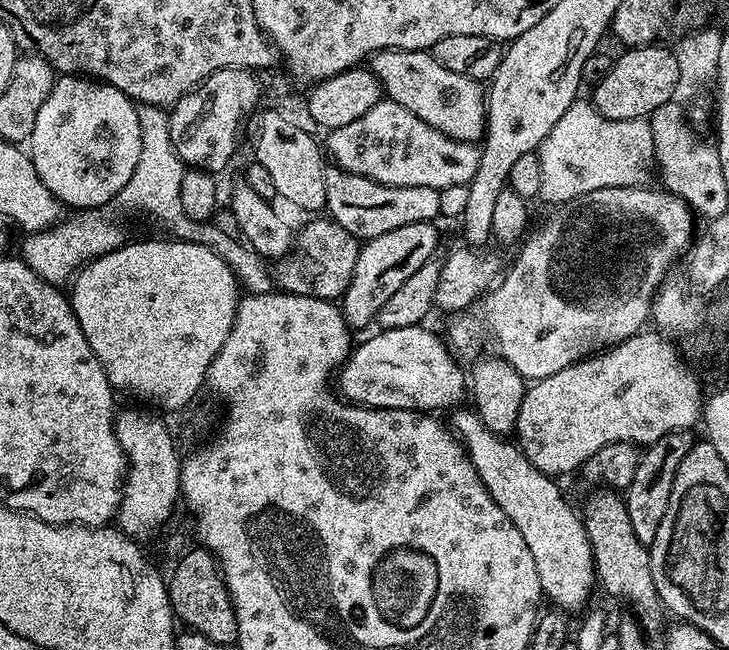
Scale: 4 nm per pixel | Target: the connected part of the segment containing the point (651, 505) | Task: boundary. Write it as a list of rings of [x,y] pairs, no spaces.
[[[688,430],[671,432],[643,449],[638,466],[634,470],[634,482],[630,482],[623,497],[630,518],[630,527],[634,530],[634,538],[638,538],[640,544],[651,546],[654,534],[658,534],[658,526],[662,526],[662,514],[666,514],[676,471],[694,443],[692,435],[693,433]]]

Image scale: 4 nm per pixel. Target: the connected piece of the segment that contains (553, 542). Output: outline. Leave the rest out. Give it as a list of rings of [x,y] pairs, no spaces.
[[[457,407],[451,416],[450,428],[468,453],[478,478],[506,518],[518,526],[518,534],[526,538],[526,546],[530,546],[530,554],[534,554],[534,566],[538,566],[541,593],[568,612],[578,611],[591,596],[592,586],[595,587],[597,579],[592,543],[588,540],[577,509],[575,512],[568,505],[567,498],[556,485],[559,483],[553,477],[528,461],[519,443],[511,439],[508,441],[501,433],[490,431],[486,422],[482,422],[482,418],[478,418],[471,407]]]

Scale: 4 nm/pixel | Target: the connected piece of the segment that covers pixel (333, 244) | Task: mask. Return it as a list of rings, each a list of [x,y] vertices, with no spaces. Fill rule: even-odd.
[[[312,218],[308,225],[305,226],[304,229],[299,229],[298,235],[294,240],[294,247],[291,252],[288,253],[287,256],[275,261],[274,264],[274,282],[275,285],[282,289],[285,292],[292,292],[295,296],[313,296],[314,298],[318,298],[319,300],[330,300],[333,302],[339,301],[341,297],[344,295],[344,291],[346,290],[346,286],[350,286],[350,278],[354,278],[354,262],[358,258],[358,254],[360,253],[360,245],[361,241],[348,233],[345,228],[342,227],[341,224],[337,224],[335,220],[331,218],[323,218],[324,220],[316,220],[320,218]]]

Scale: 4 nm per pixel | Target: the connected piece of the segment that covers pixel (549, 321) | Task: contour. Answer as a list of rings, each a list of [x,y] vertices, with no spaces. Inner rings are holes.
[[[652,186],[642,188],[603,188],[602,190],[583,192],[582,195],[569,200],[567,204],[559,205],[553,211],[556,213],[536,233],[533,231],[527,237],[527,240],[529,240],[521,248],[520,254],[512,264],[512,269],[509,272],[507,269],[499,283],[479,301],[480,320],[488,327],[488,332],[492,335],[493,342],[496,343],[495,351],[503,356],[506,362],[510,362],[510,366],[514,366],[514,370],[518,370],[518,374],[522,374],[525,381],[535,382],[542,378],[550,378],[550,374],[558,374],[558,370],[566,370],[566,366],[585,359],[589,354],[595,353],[601,346],[621,344],[623,340],[629,340],[630,337],[636,335],[649,323],[652,311],[652,297],[656,295],[657,288],[664,283],[666,277],[671,273],[668,271],[671,270],[672,263],[680,255],[681,259],[694,243],[694,231],[692,232],[694,213],[692,209],[682,198],[672,195],[667,190],[659,191],[655,192]]]

